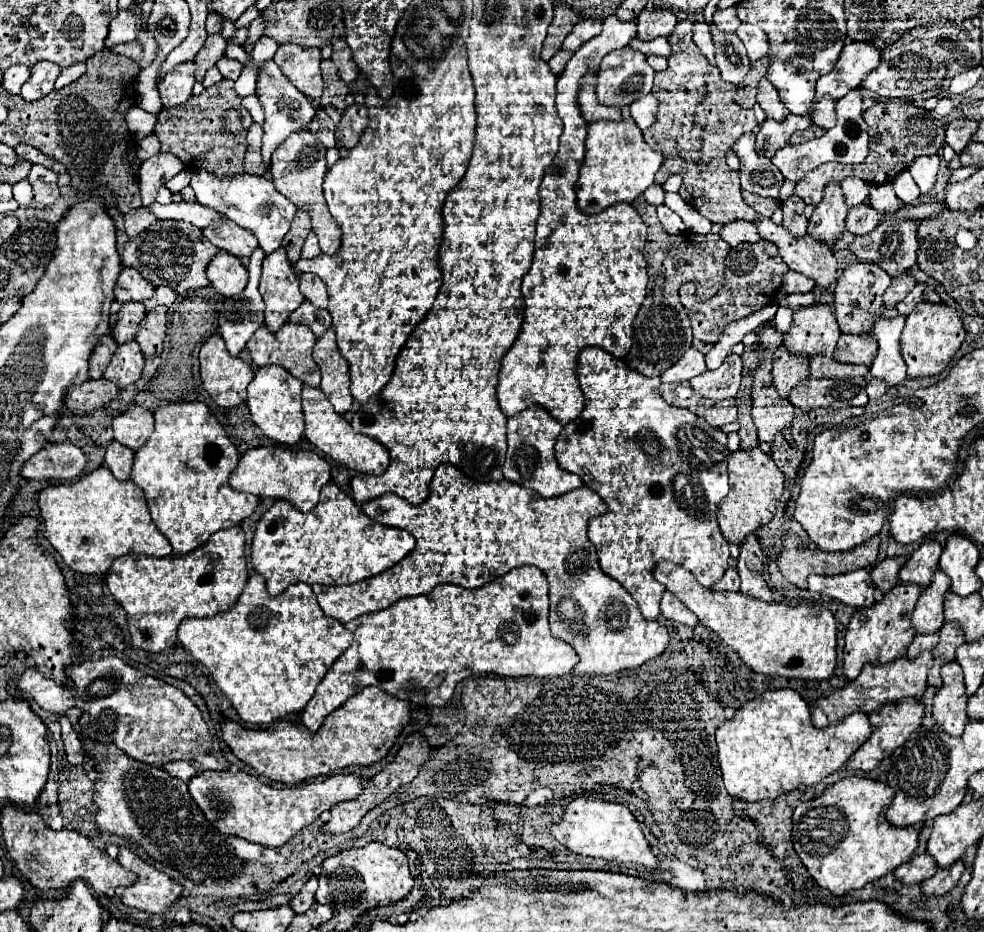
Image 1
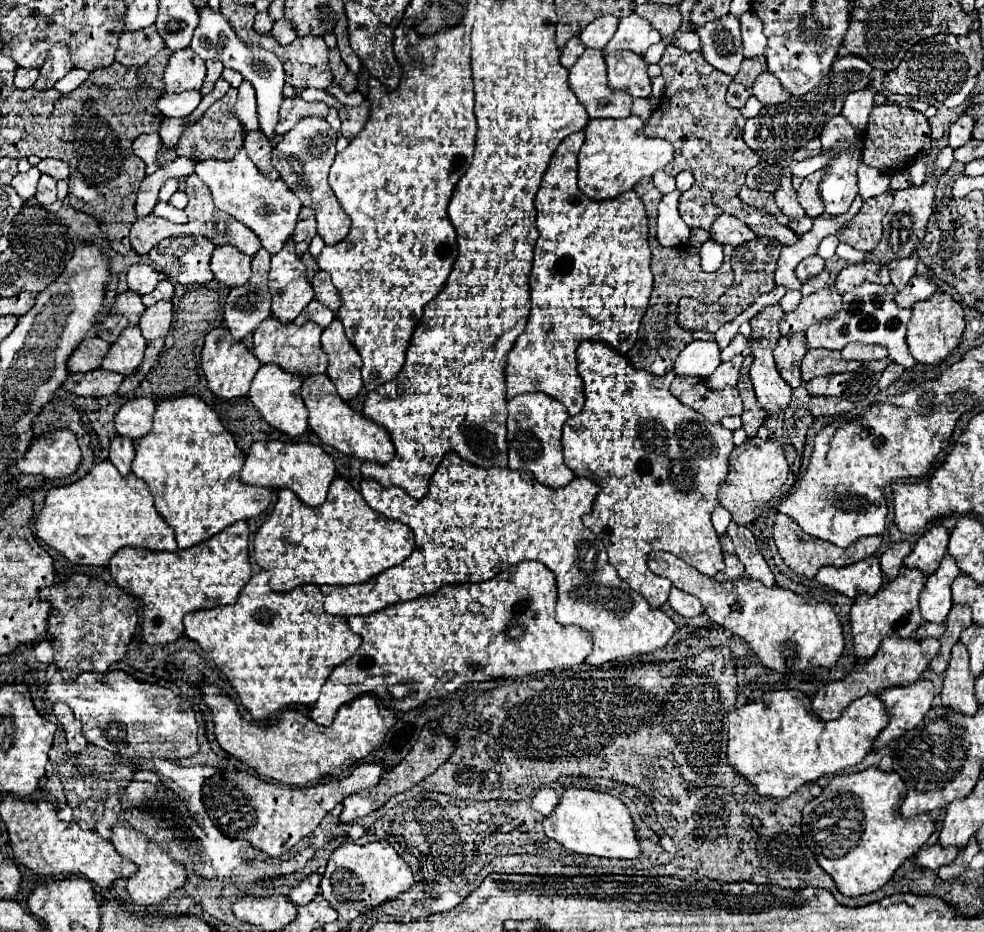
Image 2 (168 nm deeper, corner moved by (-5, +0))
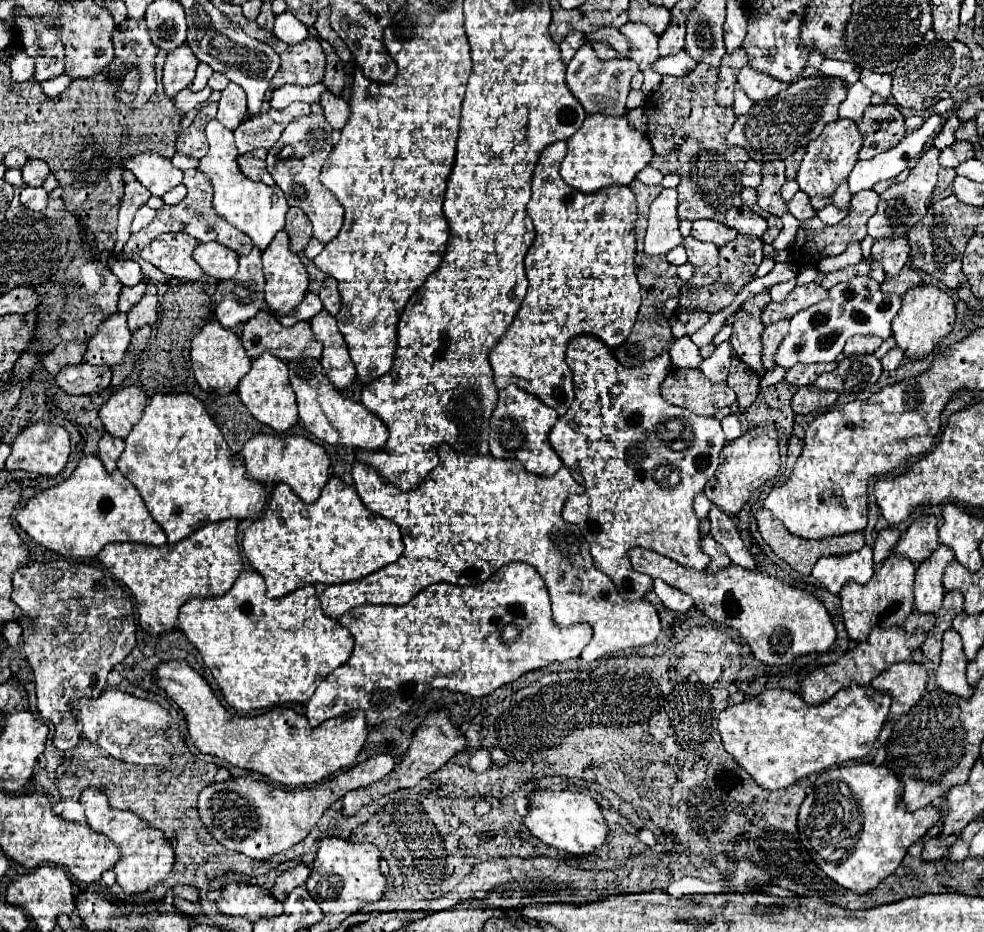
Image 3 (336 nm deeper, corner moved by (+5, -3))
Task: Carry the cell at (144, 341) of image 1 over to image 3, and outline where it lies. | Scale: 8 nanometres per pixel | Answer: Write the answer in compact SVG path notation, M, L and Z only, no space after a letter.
M145 278L145 282L147 282L145 298L141 298L141 302L127 314L131 332L135 332L137 328L143 328L143 326L153 326L157 322L157 290L147 278Z

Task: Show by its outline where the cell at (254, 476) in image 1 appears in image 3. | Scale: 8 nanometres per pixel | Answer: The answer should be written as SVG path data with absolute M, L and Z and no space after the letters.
M257 434L245 442L243 450L245 478L255 482L273 482L287 484L305 504L311 504L319 498L323 486L329 480L329 458L323 446L303 438L303 436L269 436Z

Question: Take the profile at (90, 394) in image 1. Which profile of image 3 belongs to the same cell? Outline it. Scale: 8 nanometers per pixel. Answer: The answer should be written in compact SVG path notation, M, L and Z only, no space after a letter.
M81 362L77 366L65 366L57 376L57 386L67 394L95 394L109 386L111 368L107 366L89 366Z

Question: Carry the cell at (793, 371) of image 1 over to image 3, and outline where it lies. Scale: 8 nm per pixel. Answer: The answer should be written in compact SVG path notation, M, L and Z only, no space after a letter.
M789 320L777 322L777 326L767 326L763 330L763 334L761 334L761 340L763 340L763 366L767 370L777 368L777 364L775 364L775 352L781 346L783 338L787 336L787 332L789 332Z

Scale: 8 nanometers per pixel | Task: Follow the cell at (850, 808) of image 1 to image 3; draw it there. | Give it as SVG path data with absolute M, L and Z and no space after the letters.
M857 764L857 766L845 766L823 772L815 784L813 792L807 794L799 808L799 840L807 848L811 860L841 888L847 888L855 894L867 894L873 890L881 880L885 880L893 870L901 864L903 856L907 854L907 848L921 840L925 832L937 824L941 818L939 808L927 806L917 812L907 812L905 804L901 802L901 782L897 782L897 776L889 772L885 766L873 766L873 764Z

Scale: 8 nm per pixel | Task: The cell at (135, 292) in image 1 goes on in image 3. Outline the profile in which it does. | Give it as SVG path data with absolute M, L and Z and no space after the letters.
M111 256L109 266L123 286L137 286L143 280L143 270L135 260L123 260L123 258Z

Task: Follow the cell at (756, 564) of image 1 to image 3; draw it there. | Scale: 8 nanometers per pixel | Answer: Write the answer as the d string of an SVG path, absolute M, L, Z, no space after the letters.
M717 506L711 508L709 520L711 520L711 536L725 548L731 562L745 570L755 570L755 560L747 552L743 540L739 538L739 532L737 532L733 520L729 516L725 516Z

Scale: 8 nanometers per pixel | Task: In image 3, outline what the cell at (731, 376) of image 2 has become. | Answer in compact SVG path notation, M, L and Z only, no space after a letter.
M723 342L717 346L715 354L701 362L699 370L711 380L711 382L725 382L727 372L731 366L731 348L729 342Z

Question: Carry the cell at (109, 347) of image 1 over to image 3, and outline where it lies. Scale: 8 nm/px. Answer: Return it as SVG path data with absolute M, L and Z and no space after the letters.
M61 342L51 352L43 354L43 366L45 366L45 370L49 374L55 376L63 366L81 364L85 350L87 350L85 344L79 344L79 342Z

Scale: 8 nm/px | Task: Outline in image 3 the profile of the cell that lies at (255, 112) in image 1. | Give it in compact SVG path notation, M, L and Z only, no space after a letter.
M229 84L223 90L223 96L219 100L219 112L217 112L217 120L227 128L227 130L237 130L237 126L243 122L247 114L247 100L245 100L245 92L241 86L237 84Z

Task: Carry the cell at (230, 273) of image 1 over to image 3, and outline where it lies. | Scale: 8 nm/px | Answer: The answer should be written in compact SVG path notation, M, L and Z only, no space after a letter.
M217 242L199 244L193 252L193 258L203 268L203 272L215 280L229 280L237 274L239 256Z

